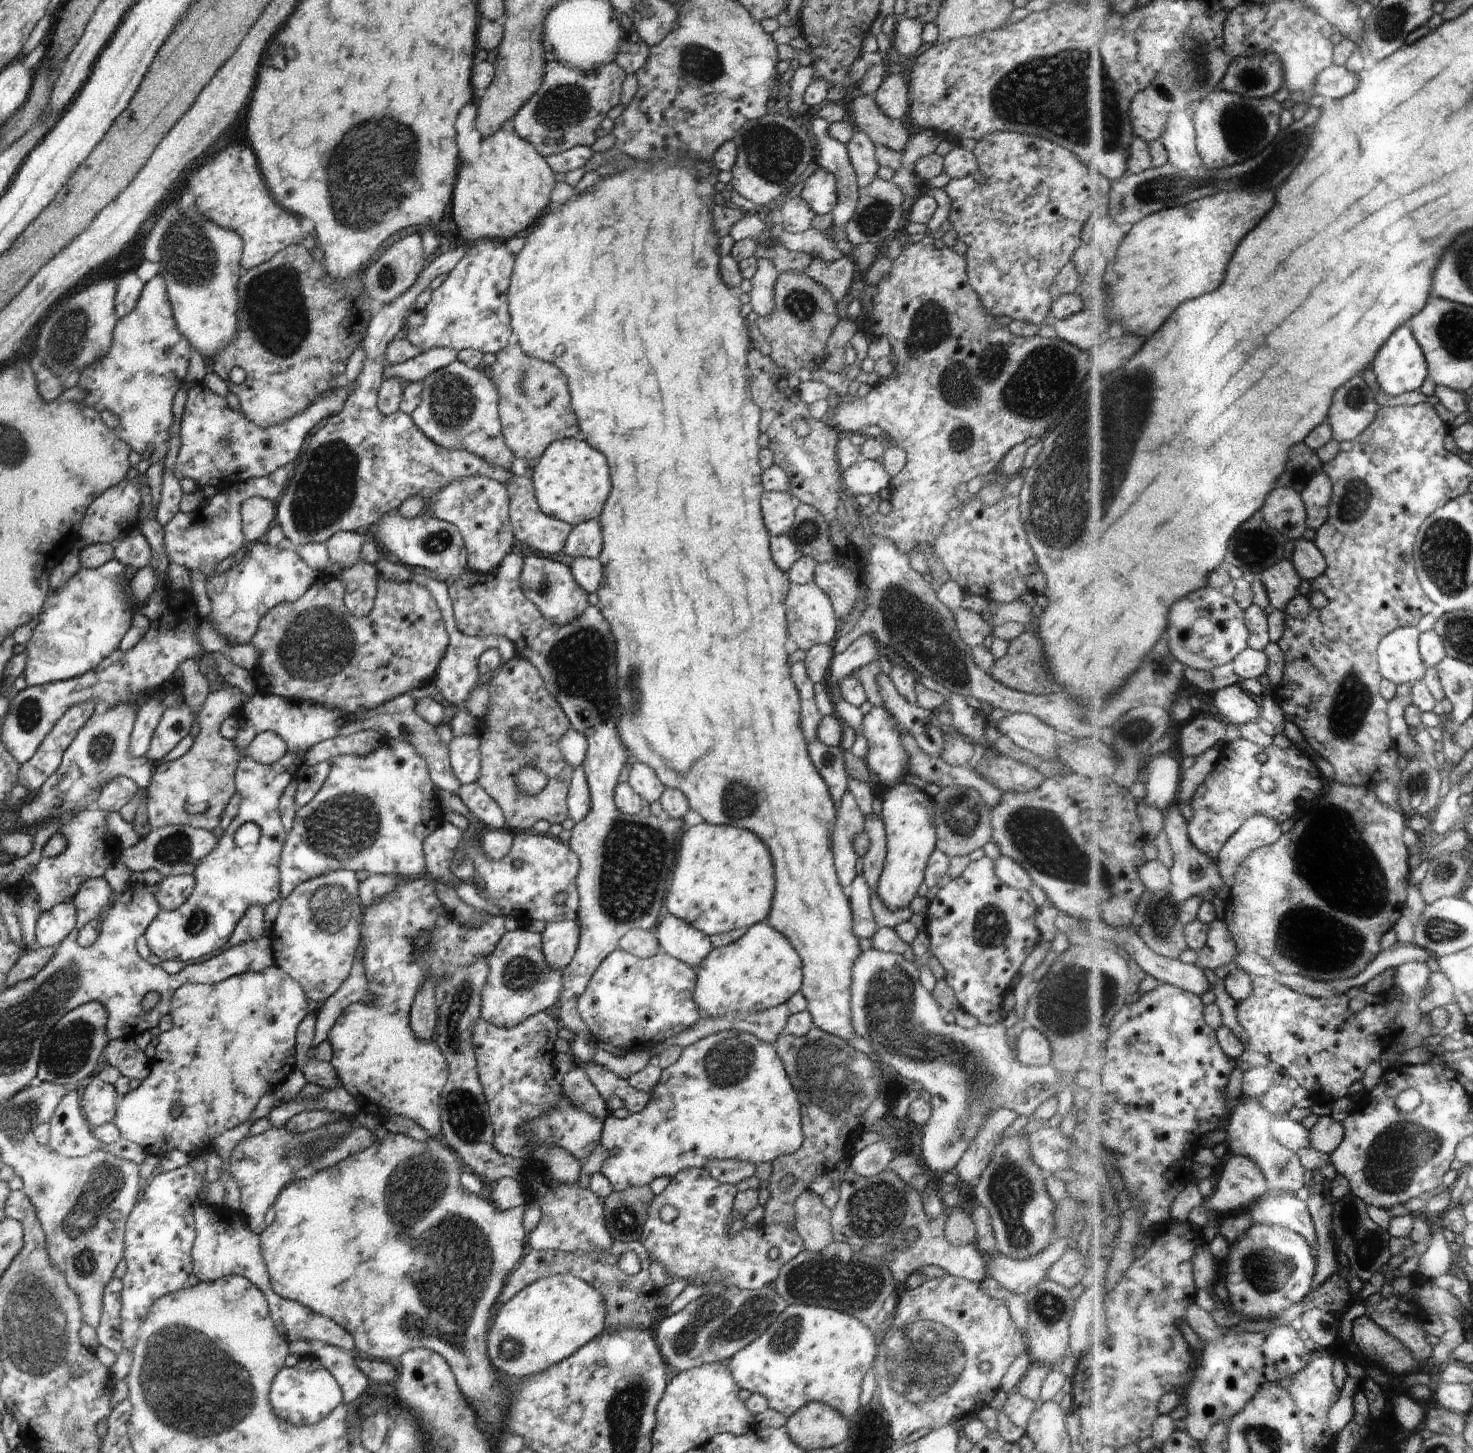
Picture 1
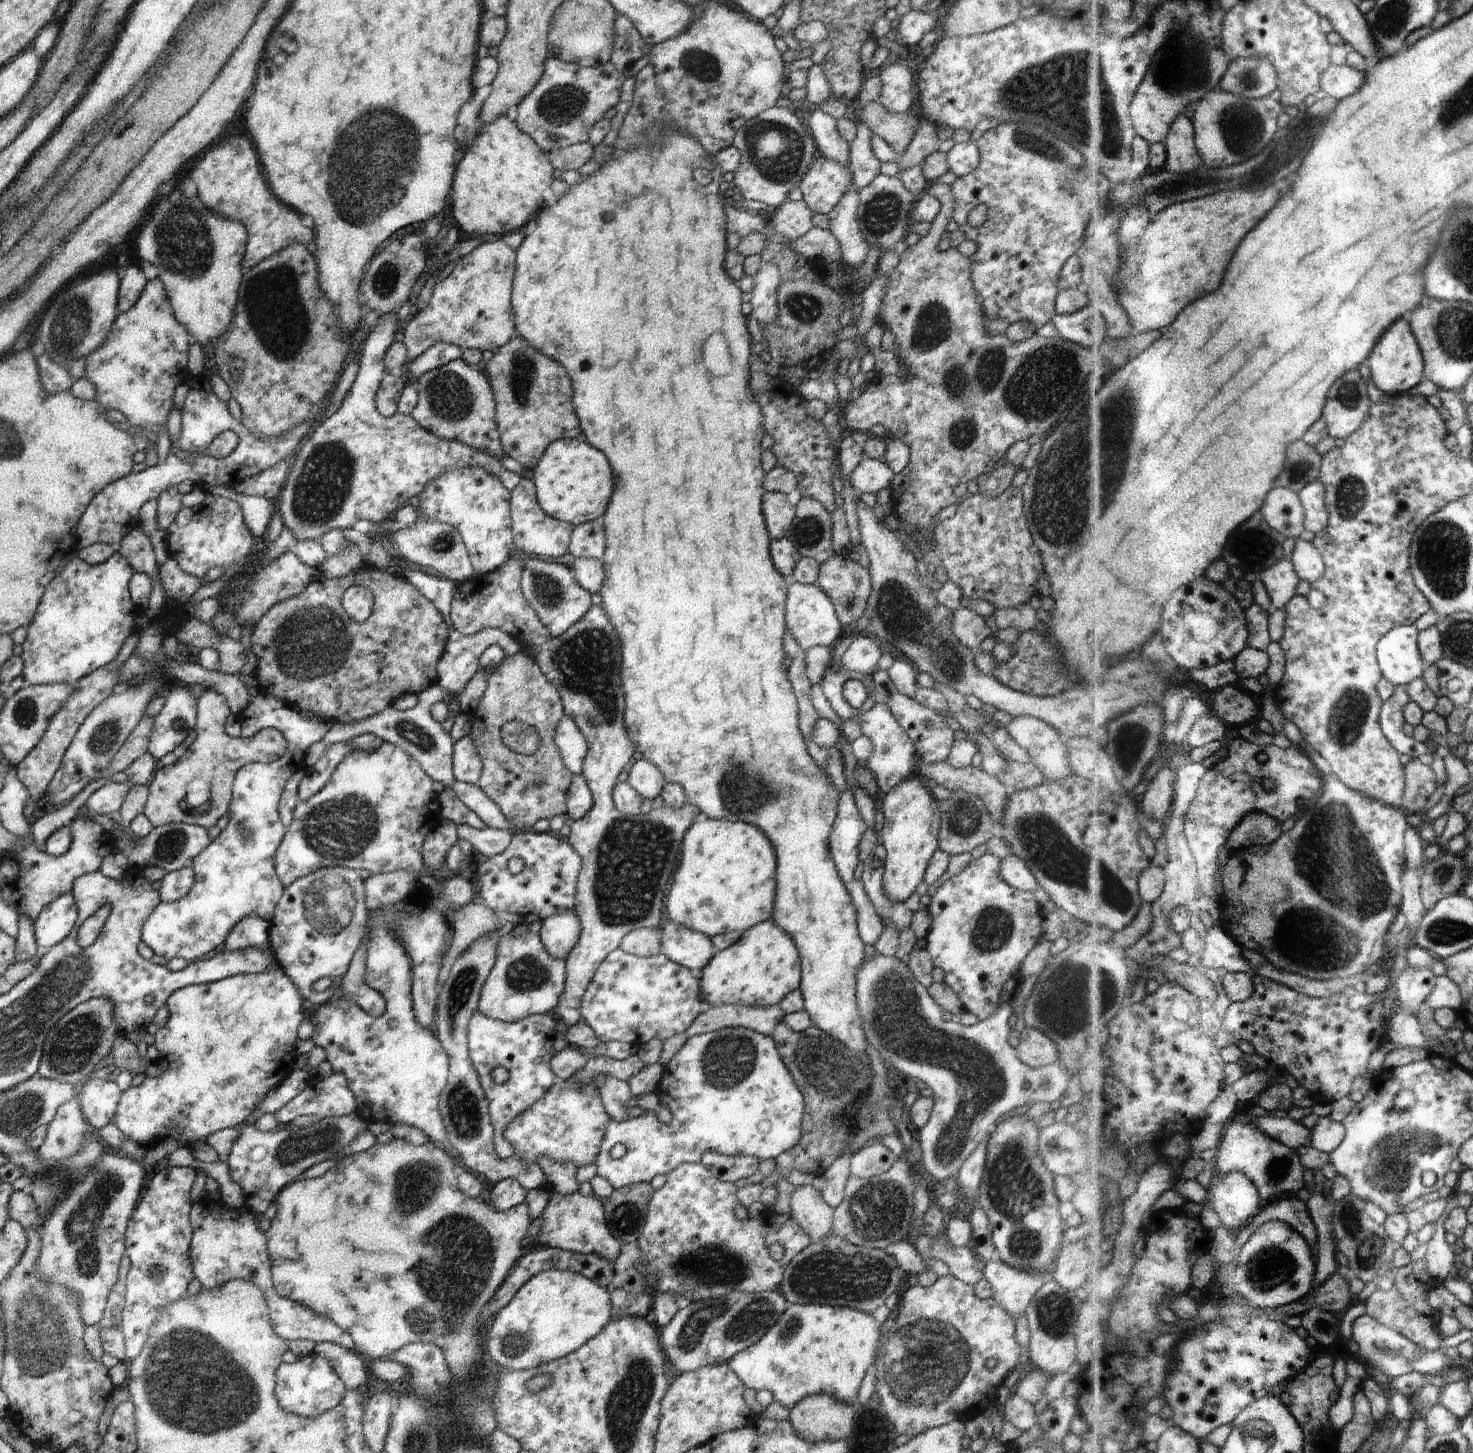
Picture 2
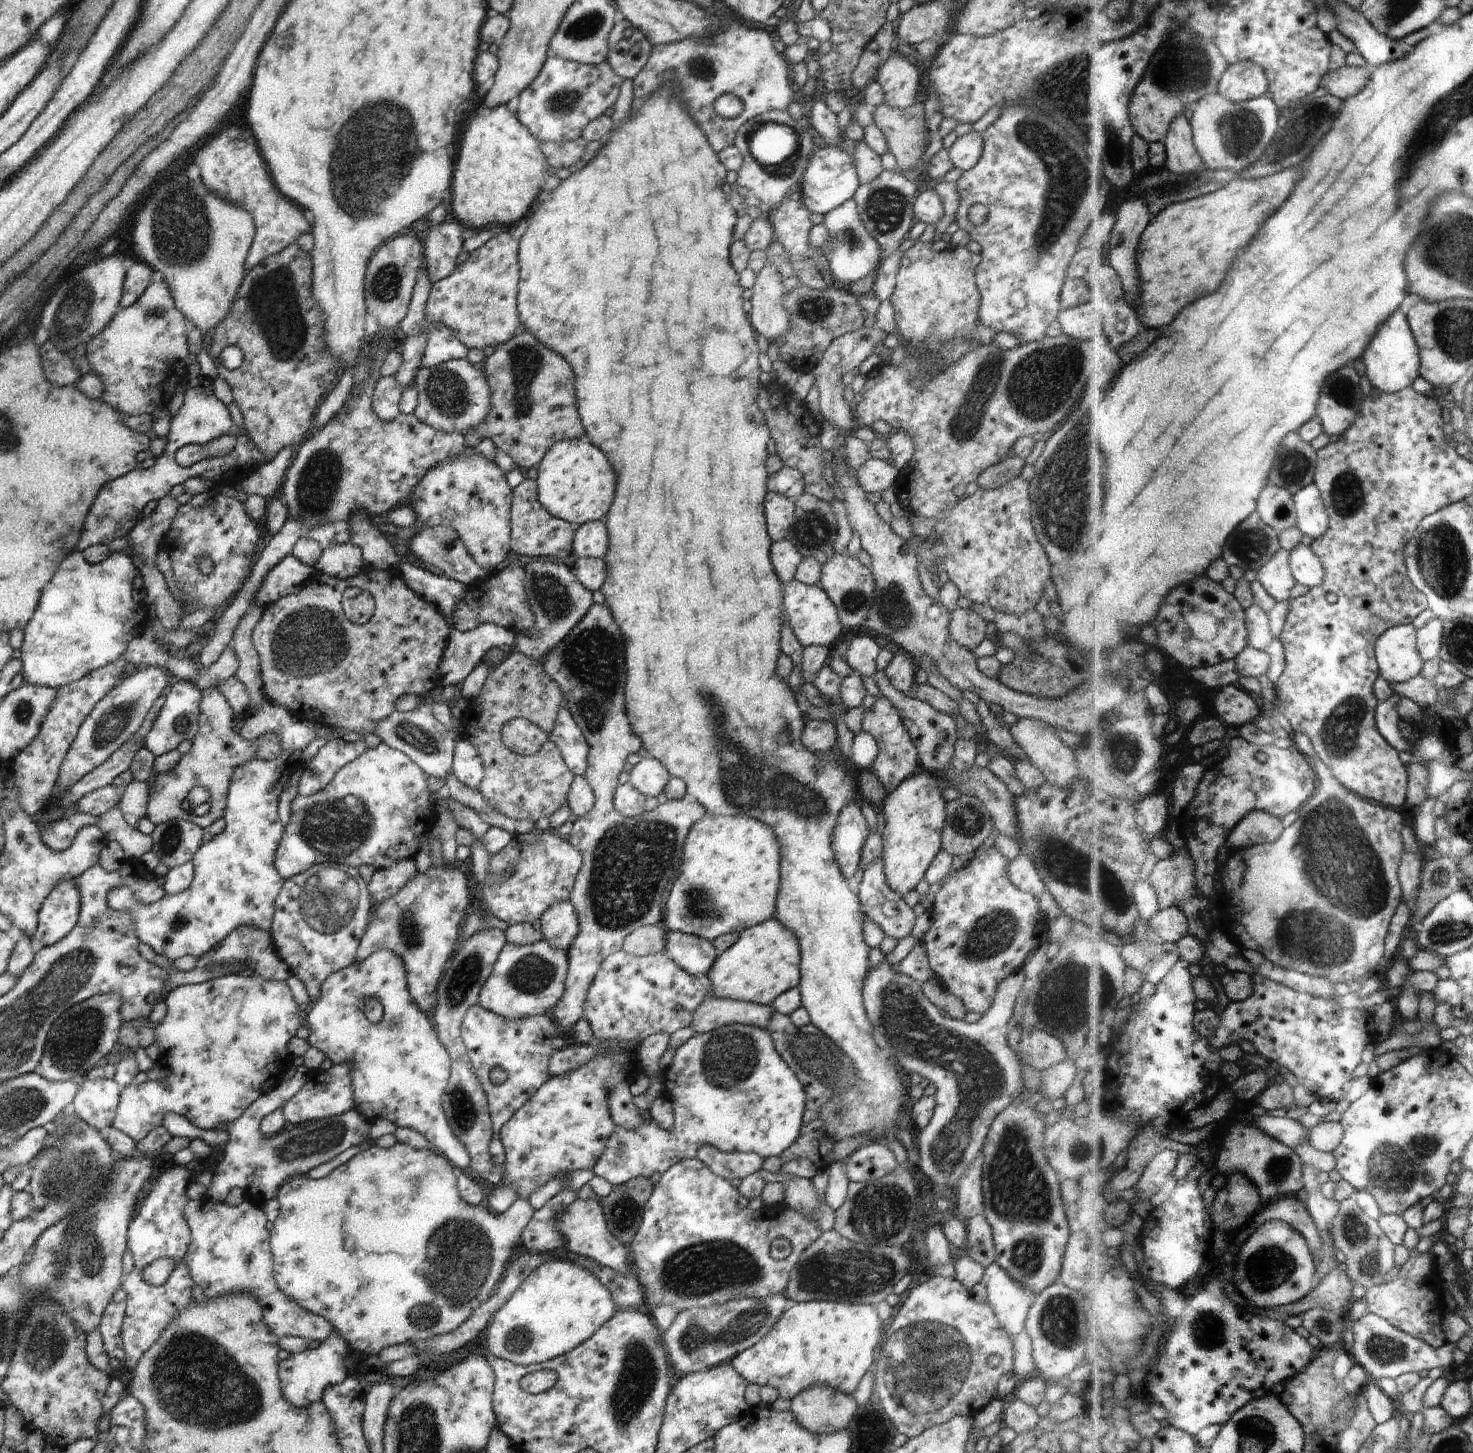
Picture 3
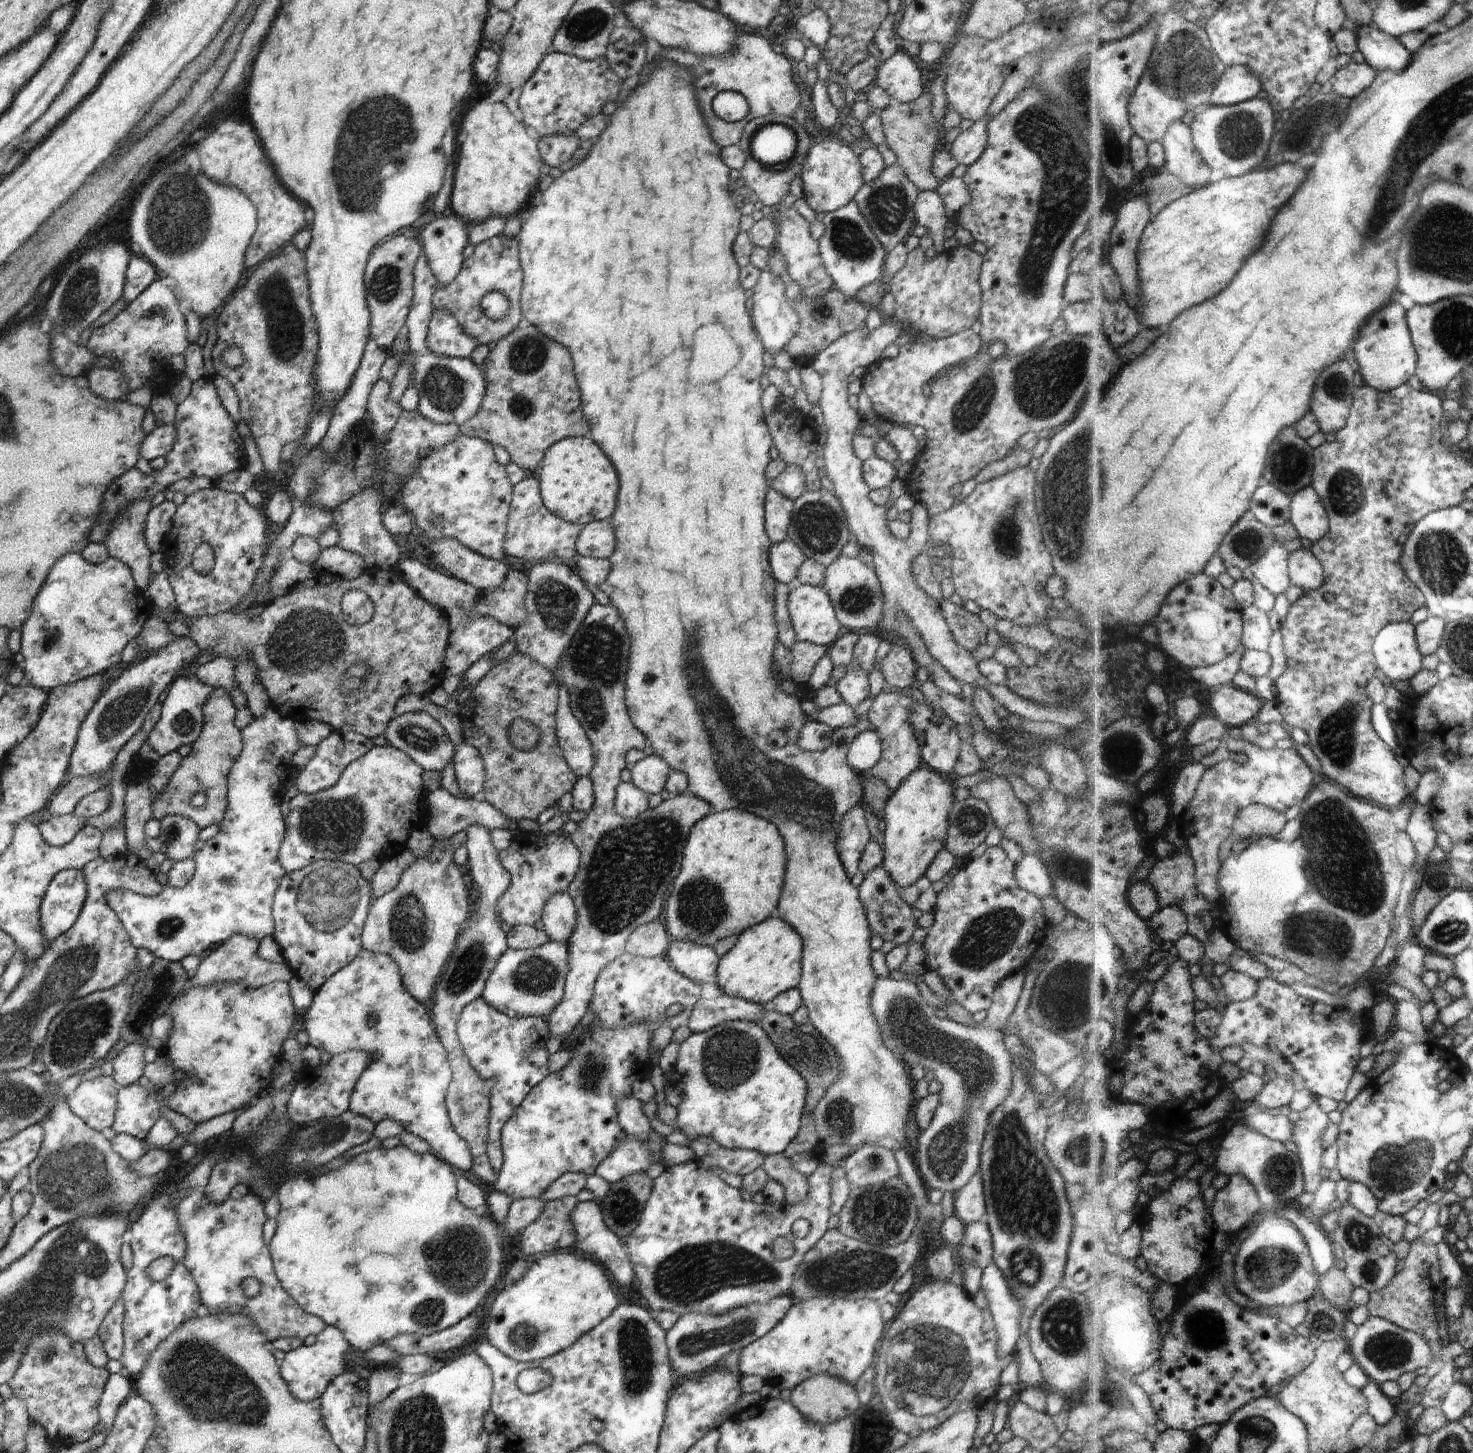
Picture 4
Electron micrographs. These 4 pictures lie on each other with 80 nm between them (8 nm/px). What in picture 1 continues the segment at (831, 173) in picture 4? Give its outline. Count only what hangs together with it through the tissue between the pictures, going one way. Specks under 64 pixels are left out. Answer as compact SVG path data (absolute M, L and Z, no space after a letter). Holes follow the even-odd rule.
M816 166L816 170L808 175L800 196L808 203L815 214L830 214L837 203L836 179L825 168Z

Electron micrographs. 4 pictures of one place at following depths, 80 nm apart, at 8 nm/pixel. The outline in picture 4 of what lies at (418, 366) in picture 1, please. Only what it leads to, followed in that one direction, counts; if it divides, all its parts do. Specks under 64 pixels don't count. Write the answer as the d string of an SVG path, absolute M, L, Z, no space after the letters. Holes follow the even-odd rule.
M434 311L427 328L427 347L438 356L468 359L476 348L476 341L462 330L449 312Z

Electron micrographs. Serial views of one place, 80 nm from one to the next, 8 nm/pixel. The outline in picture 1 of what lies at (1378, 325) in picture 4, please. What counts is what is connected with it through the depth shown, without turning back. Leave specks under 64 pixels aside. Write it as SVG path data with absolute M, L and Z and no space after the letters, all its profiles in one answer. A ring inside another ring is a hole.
M1408 326L1400 328L1400 332L1396 332L1392 336L1392 340L1388 340L1380 350L1372 368L1377 375L1381 388L1392 396L1400 396L1400 394L1406 394L1411 390L1420 391L1424 382L1428 380L1428 376L1431 376L1427 353L1420 346L1420 341L1416 338L1415 332L1410 330Z

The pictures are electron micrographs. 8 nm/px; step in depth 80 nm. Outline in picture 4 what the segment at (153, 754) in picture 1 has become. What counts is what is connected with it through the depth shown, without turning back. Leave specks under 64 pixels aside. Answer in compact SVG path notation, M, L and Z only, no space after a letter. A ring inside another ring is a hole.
M194 673L175 678L167 687L167 697L161 704L159 721L147 736L147 743L158 755L177 751L184 744L192 744L199 736L204 724L203 706L211 695L212 687L202 684Z

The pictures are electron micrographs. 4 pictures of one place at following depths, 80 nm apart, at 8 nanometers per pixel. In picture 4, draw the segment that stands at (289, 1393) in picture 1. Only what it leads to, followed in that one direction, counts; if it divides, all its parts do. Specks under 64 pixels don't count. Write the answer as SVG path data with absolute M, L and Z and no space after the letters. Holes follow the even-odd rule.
M326 1325L326 1328L323 1328L322 1332L316 1335L316 1338L315 1344L311 1346L302 1345L287 1352L283 1360L277 1361L280 1376L284 1379L292 1396L300 1402L319 1399L324 1394L328 1384L346 1372L342 1355L344 1352L349 1352L351 1346L342 1332L332 1325Z

